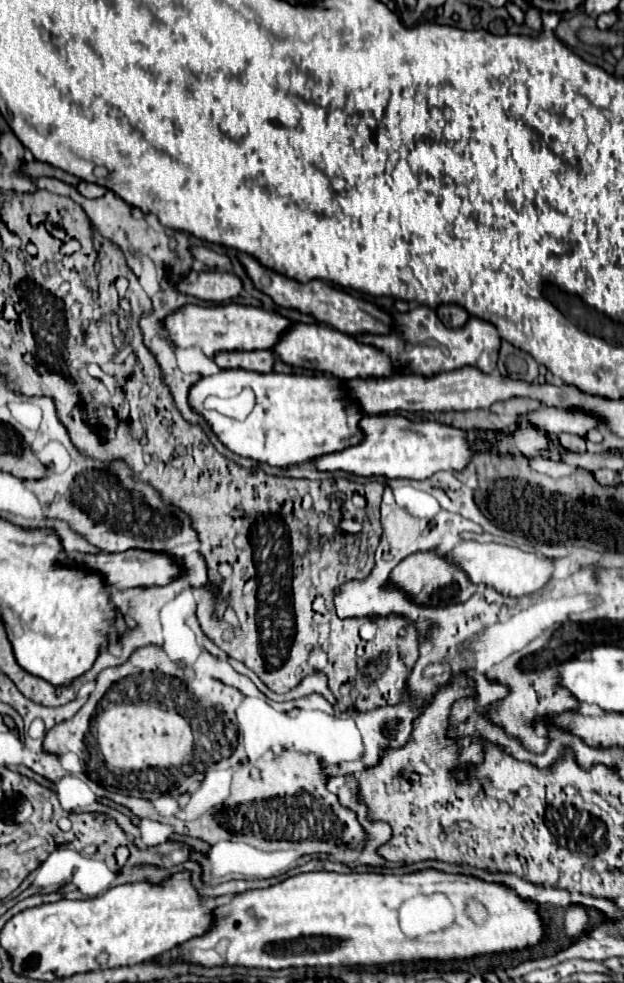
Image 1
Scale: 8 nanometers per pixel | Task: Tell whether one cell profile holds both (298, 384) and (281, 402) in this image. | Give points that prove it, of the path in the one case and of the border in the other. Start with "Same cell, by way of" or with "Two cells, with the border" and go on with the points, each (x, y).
Same cell, by way of (285, 388)

